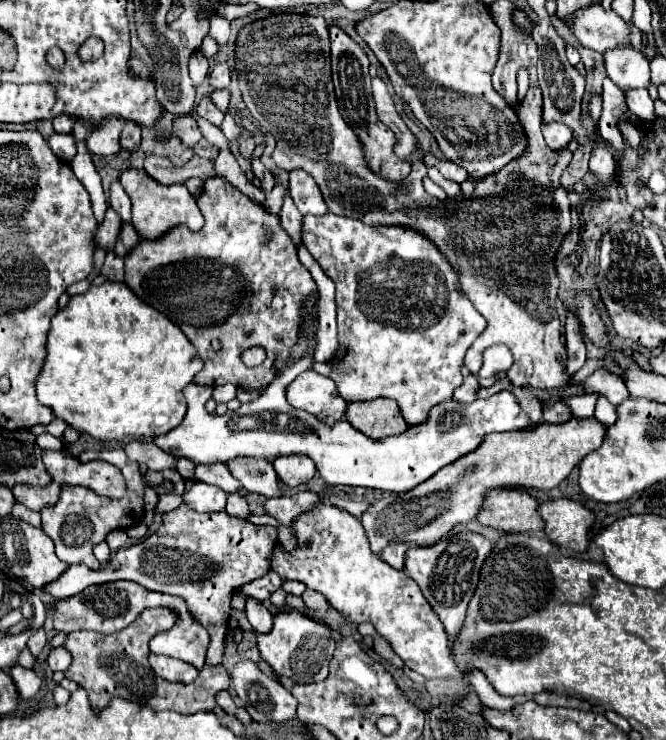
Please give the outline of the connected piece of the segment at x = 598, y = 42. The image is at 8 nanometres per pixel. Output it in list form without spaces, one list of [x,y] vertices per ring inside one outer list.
[[[599,3],[577,9],[571,17],[563,17],[561,21],[587,49],[603,53],[609,47],[627,43],[639,51],[643,49],[643,33],[637,27],[627,25],[617,13],[605,11]]]

